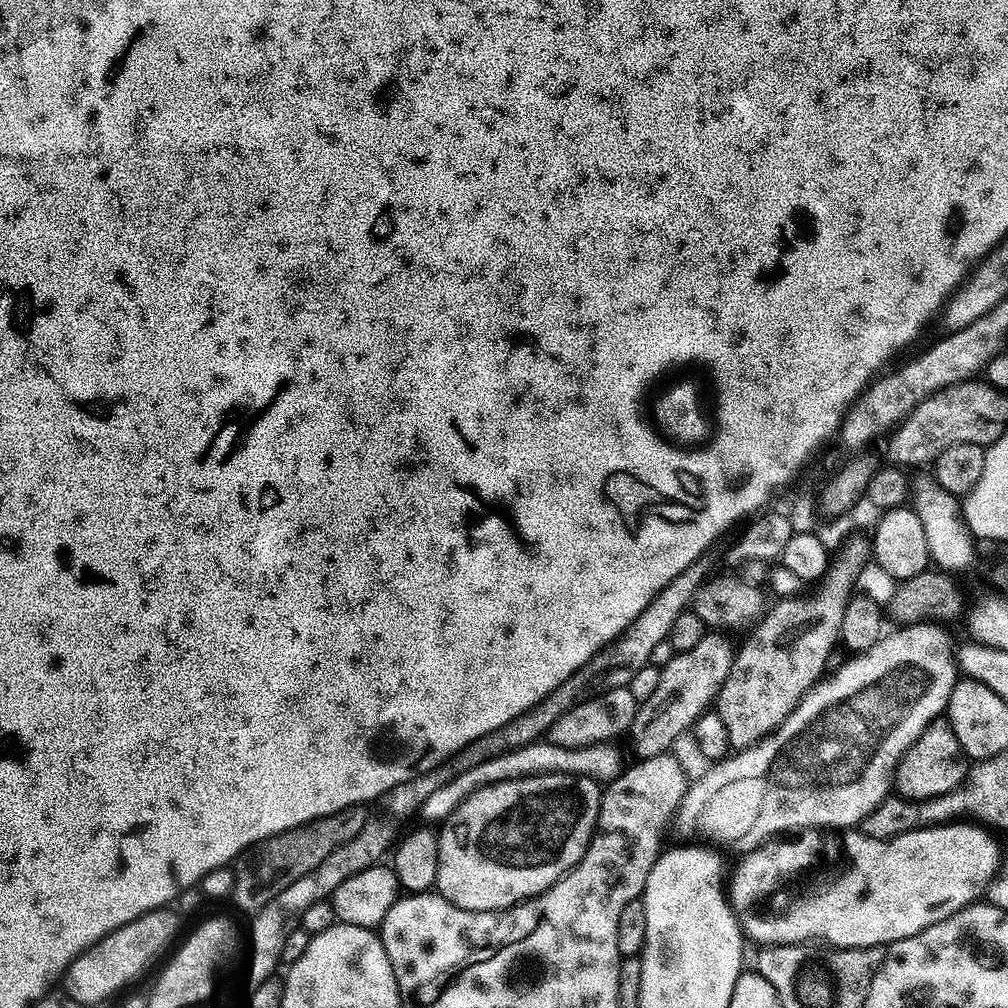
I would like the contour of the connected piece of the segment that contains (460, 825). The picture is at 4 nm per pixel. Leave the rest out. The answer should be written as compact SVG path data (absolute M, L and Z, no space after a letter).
M547 772L541 776L520 776L517 780L491 784L470 794L470 798L466 798L466 802L462 802L462 806L458 806L458 810L454 810L454 814L450 814L447 820L443 821L441 828L444 829L439 829L438 874L434 885L435 891L450 902L454 902L454 906L458 906L462 910L478 910L479 912L496 912L499 908L511 908L512 905L518 904L522 900L529 900L530 897L544 892L554 882L561 880L586 854L588 843L596 835L596 819L600 813L601 795L602 788L597 781L582 774L570 774L569 772Z

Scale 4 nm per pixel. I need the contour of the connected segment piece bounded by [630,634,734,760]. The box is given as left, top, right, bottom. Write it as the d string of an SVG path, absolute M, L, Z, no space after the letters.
M706 634L698 646L675 653L673 660L660 669L658 687L637 707L630 729L632 748L639 759L654 758L669 751L673 747L671 744L687 728L689 731L701 714L713 707L722 682L726 682L726 674L730 674L734 644L732 648L728 640L731 639L724 634Z

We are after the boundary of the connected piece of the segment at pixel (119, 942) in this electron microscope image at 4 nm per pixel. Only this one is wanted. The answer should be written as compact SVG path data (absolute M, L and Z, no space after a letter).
M163 907L142 914L126 922L118 930L106 934L98 943L85 948L66 968L67 995L80 1006L100 1004L107 996L114 995L119 988L126 987L159 952L167 953L168 943L175 938L176 931L180 928L179 918L181 919L175 911L168 911L172 910Z

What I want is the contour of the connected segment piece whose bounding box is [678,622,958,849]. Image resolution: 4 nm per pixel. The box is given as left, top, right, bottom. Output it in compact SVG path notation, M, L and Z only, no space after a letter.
M925 622L898 628L897 632L889 631L884 639L879 640L870 650L846 659L839 670L821 679L819 684L814 685L806 693L802 702L798 702L798 706L786 718L786 722L780 724L772 735L757 744L751 744L748 748L739 749L735 754L725 756L723 760L709 763L708 769L697 780L695 777L689 783L684 801L680 803L678 824L684 828L693 828L702 836L717 836L718 839L725 840L728 846L737 848L740 844L748 844L752 849L773 838L796 834L801 830L843 830L859 825L860 820L866 818L866 814L870 814L870 810L874 810L874 806L878 806L893 791L896 767L906 754L906 750L910 750L912 743L920 737L922 730L926 730L930 721L945 715L948 699L958 679L953 647L948 646L948 636L940 629L943 627L939 623Z

